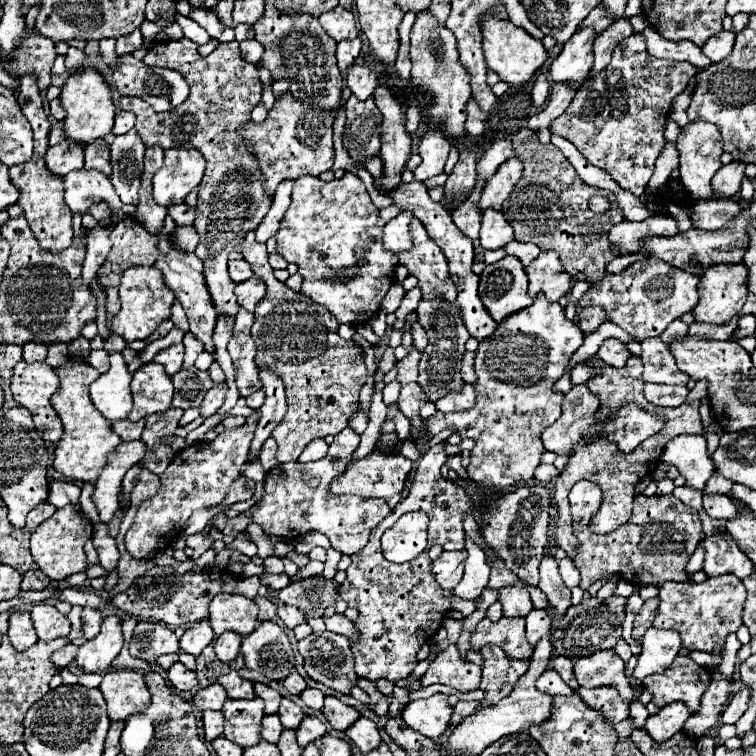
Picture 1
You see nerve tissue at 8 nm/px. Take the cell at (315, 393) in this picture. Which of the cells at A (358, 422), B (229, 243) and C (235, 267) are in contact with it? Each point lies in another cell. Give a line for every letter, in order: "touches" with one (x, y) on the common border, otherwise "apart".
A: touches (350, 415)
B: touches (244, 237)
C: touches (248, 264)

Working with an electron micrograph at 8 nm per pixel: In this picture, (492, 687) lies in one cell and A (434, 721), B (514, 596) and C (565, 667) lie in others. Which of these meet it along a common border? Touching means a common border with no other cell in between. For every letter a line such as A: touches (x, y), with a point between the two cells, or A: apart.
A: apart
B: apart
C: apart

